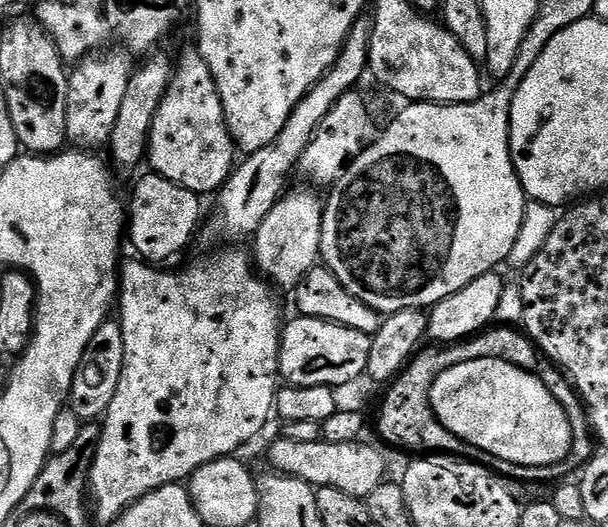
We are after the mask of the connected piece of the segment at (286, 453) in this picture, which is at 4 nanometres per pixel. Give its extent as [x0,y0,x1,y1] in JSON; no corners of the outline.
[270,438,387,498]

